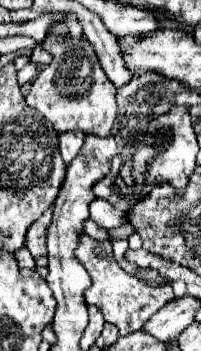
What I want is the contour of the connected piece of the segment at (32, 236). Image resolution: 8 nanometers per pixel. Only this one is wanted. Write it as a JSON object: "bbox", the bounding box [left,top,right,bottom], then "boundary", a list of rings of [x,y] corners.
{"bbox":[25,212,53,268],"boundary":[[[45,212],[27,232],[27,238],[25,238],[25,246],[29,248],[29,252],[35,256],[35,262],[37,262],[37,268],[45,268],[47,266],[47,248],[45,248],[45,230],[49,228],[51,224],[51,216],[53,212]]]}

